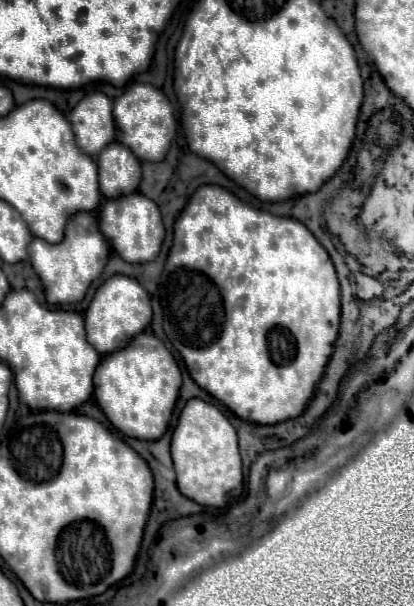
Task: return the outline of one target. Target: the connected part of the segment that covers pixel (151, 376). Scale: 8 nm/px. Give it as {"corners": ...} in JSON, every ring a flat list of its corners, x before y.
{"corners":[[151,331,139,333,125,349,103,357,93,379,99,407,123,435,147,441,165,433,179,395,181,371,173,355]]}

